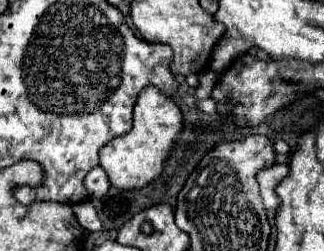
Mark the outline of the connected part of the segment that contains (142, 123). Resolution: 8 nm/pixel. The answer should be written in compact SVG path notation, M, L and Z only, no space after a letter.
M145 86L139 92L135 108L133 108L133 128L131 128L131 132L127 132L125 136L113 138L111 142L107 142L99 150L99 166L107 172L107 178L109 178L111 186L121 188L121 190L137 190L137 188L147 186L155 176L161 174L163 160L167 158L167 154L169 154L169 150L173 146L173 138L177 138L181 134L181 130L183 130L183 116L181 116L179 106L169 96L165 96L159 88Z

